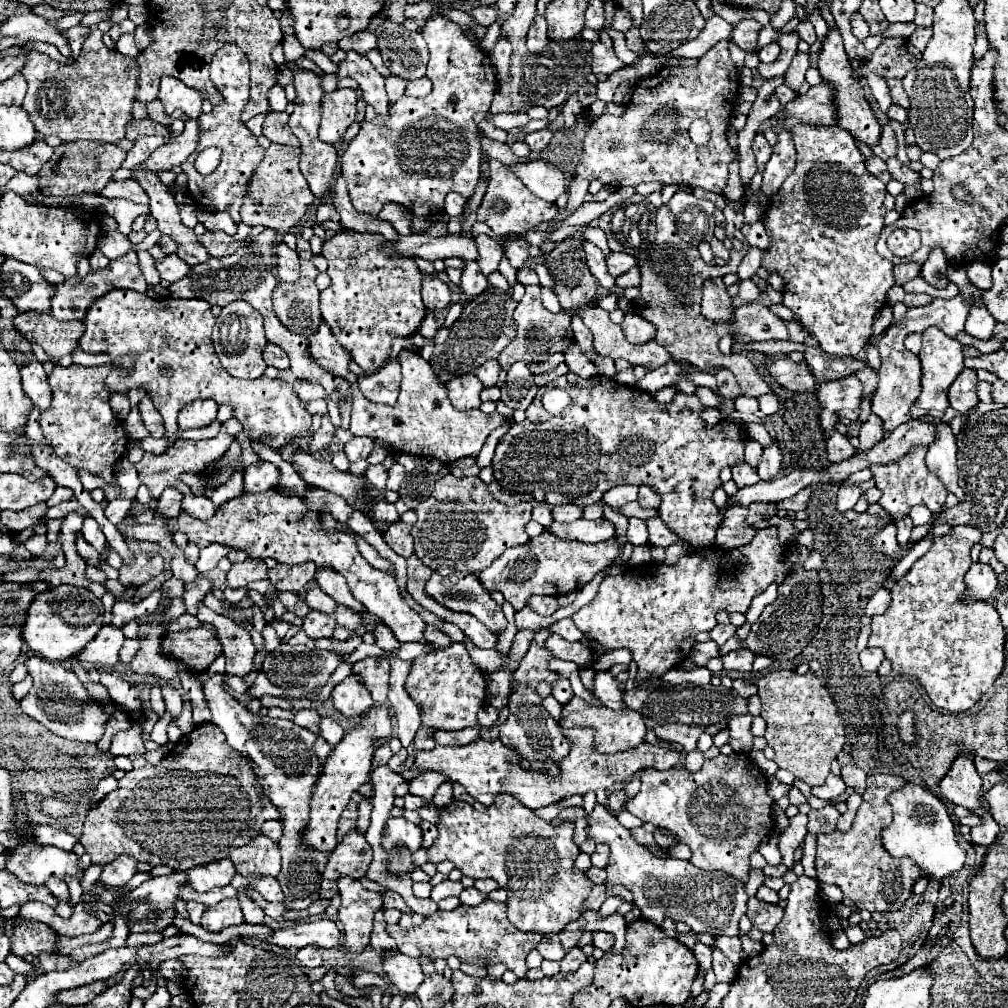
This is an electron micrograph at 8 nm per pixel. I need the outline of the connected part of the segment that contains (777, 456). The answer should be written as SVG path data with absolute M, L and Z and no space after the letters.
M772 439L772 443L764 447L764 453L756 471L762 481L772 481L780 469L782 469L782 451L776 445L776 439Z

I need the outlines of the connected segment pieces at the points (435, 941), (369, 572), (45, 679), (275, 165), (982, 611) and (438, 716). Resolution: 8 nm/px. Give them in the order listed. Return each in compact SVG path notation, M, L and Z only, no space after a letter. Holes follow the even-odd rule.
M486 899L484 903L480 903L478 907L466 907L466 905L460 905L458 909L454 911L436 911L434 915L426 917L424 923L420 926L413 926L412 928L405 930L400 929L398 925L392 925L386 929L388 933L398 943L398 949L408 955L408 957L422 957L426 955L428 959L448 959L448 957L458 957L462 963L472 963L472 965L482 965L482 967L488 967L488 965L494 965L494 963L504 963L510 971L514 971L518 977L526 977L528 973L528 965L526 965L526 955L540 943L540 935L538 933L524 933L524 931L518 931L506 917L506 905L504 903L496 903L496 901L490 901Z
M270 489L266 493L250 493L250 495L244 493L218 507L216 515L208 521L198 521L188 517L186 513L180 513L178 519L168 521L168 529L186 533L188 539L198 547L220 543L232 549L242 549L254 559L272 557L278 563L286 563L286 565L302 565L306 561L312 561L316 563L316 567L334 569L346 579L350 593L362 605L366 605L366 609L372 615L378 615L394 631L400 643L418 641L430 645L424 639L426 621L422 619L420 613L410 609L408 603L402 599L394 577L390 573L374 569L360 555L358 545L350 535L338 531L322 531L318 523L318 515L308 511L300 497L288 497L276 489Z
M42 657L26 659L26 667L28 675L34 681L34 687L20 701L22 711L58 737L82 743L98 743L98 739L104 735L104 725L110 715L106 715L106 709L100 703L94 703L94 699L90 699L90 693L84 689L78 677L62 663L46 661Z
M270 145L264 153L264 159L258 167L258 173L252 175L250 183L246 185L246 195L244 203L240 209L242 221L252 225L252 227L272 227L280 233L286 233L292 229L302 215L308 211L308 207L314 203L314 195L300 173L300 149L298 147L286 147L286 145Z
M958 525L942 537L934 537L930 551L918 559L912 569L892 587L892 603L884 615L872 617L872 635L868 647L880 647L884 655L892 661L892 671L898 675L916 677L926 689L932 703L940 709L962 713L972 709L980 697L992 687L996 677L1002 673L1004 665L1004 643L1006 631L1000 623L998 611L988 601L982 603L964 603L962 595L964 575L970 569L970 549L980 541L982 533L974 527ZM926 629L934 629L926 637Z
M458 643L416 657L406 681L406 691L420 707L422 725L444 731L476 727L476 713L486 701L484 673L474 667L468 651Z

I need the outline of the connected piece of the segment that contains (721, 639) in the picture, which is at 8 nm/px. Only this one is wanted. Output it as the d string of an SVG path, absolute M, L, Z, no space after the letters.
M728 623L728 625L716 625L716 627L710 631L710 637L712 637L712 641L720 647L720 645L724 645L734 633L736 633L736 627Z

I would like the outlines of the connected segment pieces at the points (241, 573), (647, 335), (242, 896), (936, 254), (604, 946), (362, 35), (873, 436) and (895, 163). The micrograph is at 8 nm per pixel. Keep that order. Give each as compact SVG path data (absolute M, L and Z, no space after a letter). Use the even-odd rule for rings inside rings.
M252 559L244 561L244 563L232 563L232 569L228 571L228 587L238 589L238 587L246 587L248 583L256 581L256 579L266 579L268 577L268 569L260 569L258 563L254 563Z
M626 313L624 317L624 323L622 323L622 329L624 329L624 335L630 343L634 345L642 345L642 343L648 343L654 339L656 335L656 327L652 323L648 323L646 319L642 319L638 313Z
M242 887L242 889L238 889L238 891L240 891L240 893L238 893L238 899L240 899L240 903L242 903L242 911L244 911L246 923L248 923L248 925L266 925L266 921L264 921L264 911L262 911L252 899L248 899L246 887Z
M932 249L928 259L924 261L922 265L922 277L926 279L926 283L938 287L938 289L944 289L948 285L948 279L946 279L946 267L948 267L948 259L944 255L942 249ZM936 275L942 275L942 277L936 277Z
M598 931L598 933L594 933L592 945L598 947L598 949L602 949L602 951L608 951L614 945L614 935L606 933L606 931Z
M376 15L376 17L370 21L370 25L368 25L368 29L366 29L366 31L354 33L354 35L350 35L350 37L346 37L346 39L338 41L338 47L340 47L342 51L358 51L360 55L366 55L368 51L376 49L378 35L374 33L374 29L376 29L376 27L380 27L384 21L386 21L386 17L384 17L384 15Z
M870 413L866 423L860 429L860 447L858 451L868 451L872 449L876 443L880 443L886 437L886 431L882 431L882 419L878 419L878 415Z
M896 157L888 159L886 163L888 163L890 175L892 175L896 181L900 181L900 183L904 183L904 185L918 185L918 173L914 173L910 167L902 165Z

